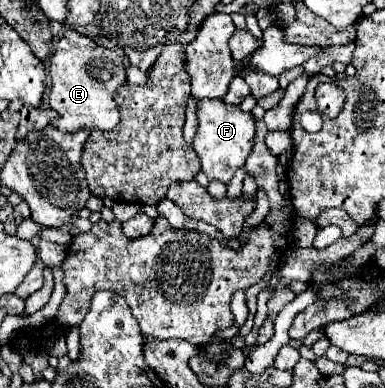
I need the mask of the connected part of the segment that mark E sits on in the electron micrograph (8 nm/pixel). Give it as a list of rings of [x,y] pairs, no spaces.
[[[65,30],[49,58],[49,74],[53,80],[49,102],[59,114],[59,118],[51,120],[51,126],[65,132],[75,132],[81,126],[109,132],[119,124],[119,108],[113,102],[113,92],[125,82],[125,64],[117,50],[105,48],[77,30]]]

